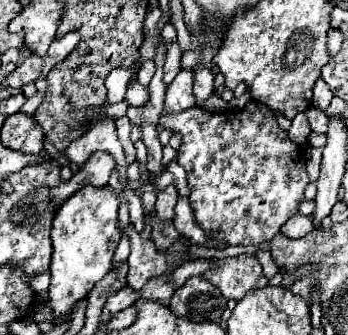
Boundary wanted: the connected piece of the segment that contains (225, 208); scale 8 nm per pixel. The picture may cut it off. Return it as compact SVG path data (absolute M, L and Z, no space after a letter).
M251 100L245 107L236 113L236 111L226 111L226 113L208 113L206 109L200 109L200 107L194 107L194 109L188 109L188 111L182 111L182 113L176 113L176 115L166 115L164 119L160 119L160 125L164 127L170 127L174 131L178 131L184 139L182 139L182 145L178 149L178 163L186 169L188 173L188 187L190 187L190 205L194 207L194 213L196 213L196 221L198 225L208 233L208 231L218 231L218 237L216 239L226 239L228 245L260 245L264 241L270 241L274 235L280 233L280 227L292 217L298 213L298 205L302 203L304 199L304 189L308 185L308 173L306 173L306 159L304 159L304 153L300 149L300 145L296 145L294 141L288 139L286 131L282 131L274 119L274 111L270 107L266 107L264 103L260 103L255 100Z

